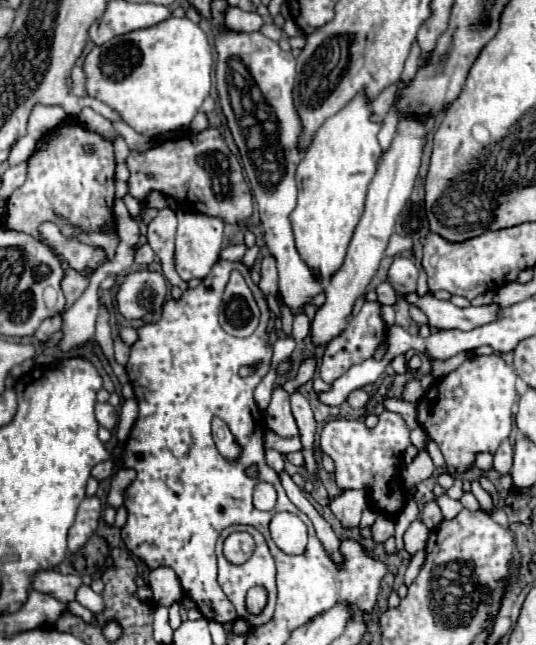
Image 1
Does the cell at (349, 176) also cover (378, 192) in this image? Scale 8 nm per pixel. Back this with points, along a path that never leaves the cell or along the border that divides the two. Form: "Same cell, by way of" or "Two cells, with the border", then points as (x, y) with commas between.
Two cells, with the border (343, 264), (349, 243), (363, 216), (367, 191), (377, 172), (377, 165), (383, 153)

